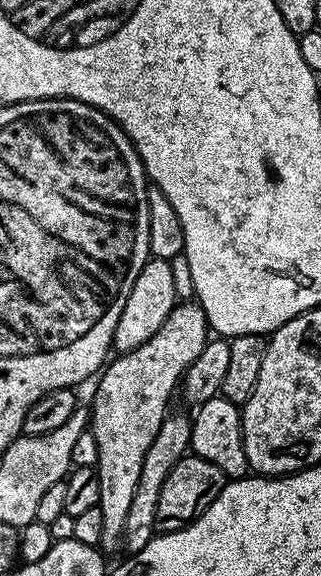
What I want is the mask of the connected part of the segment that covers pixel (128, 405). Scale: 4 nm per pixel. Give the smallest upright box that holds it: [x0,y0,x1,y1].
[91,302,211,553]

